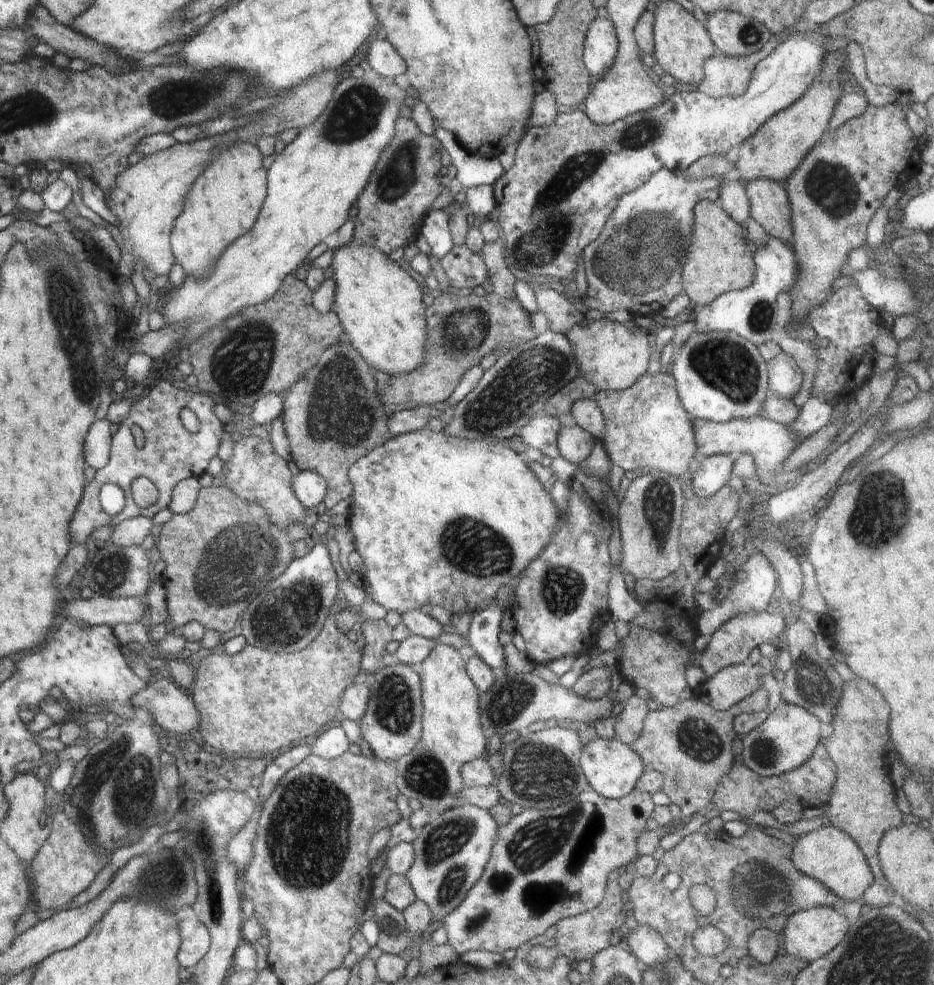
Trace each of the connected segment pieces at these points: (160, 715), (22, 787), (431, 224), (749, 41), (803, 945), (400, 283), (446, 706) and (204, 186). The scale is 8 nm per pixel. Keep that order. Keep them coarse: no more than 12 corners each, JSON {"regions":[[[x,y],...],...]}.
{"regions":[[[168,677],[133,698],[165,734],[193,736],[201,715]],[[34,772],[7,784],[12,818],[4,838],[30,866],[51,834],[46,800]],[[431,209],[421,232],[431,255],[442,259],[454,247],[450,210]],[[722,10],[705,30],[719,53],[750,55],[770,38],[760,22]],[[831,907],[793,913],[787,955],[810,964],[830,953],[850,922]],[[368,245],[335,249],[333,312],[375,371],[427,362],[416,280]],[[459,650],[418,670],[422,738],[395,759],[399,794],[432,817],[462,805],[488,740]],[[256,145],[223,149],[170,236],[186,277],[209,278],[256,223],[267,172]]]}

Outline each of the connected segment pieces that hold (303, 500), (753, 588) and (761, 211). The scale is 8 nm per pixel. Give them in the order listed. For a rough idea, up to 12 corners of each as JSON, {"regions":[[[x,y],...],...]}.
{"regions":[[[313,471],[293,478],[298,501],[311,512],[324,501],[327,483]],[[758,551],[743,565],[746,582],[698,611],[698,635],[740,615],[758,615],[778,597],[778,574]],[[783,182],[744,186],[751,218],[780,243],[793,243]]]}

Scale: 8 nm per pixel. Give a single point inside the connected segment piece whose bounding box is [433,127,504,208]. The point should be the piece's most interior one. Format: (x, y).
(471, 171)

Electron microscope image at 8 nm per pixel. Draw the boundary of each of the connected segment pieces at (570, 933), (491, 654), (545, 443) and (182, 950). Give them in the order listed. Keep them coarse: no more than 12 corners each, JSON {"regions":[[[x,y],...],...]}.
{"regions":[[[612,871],[601,904],[556,926],[555,950],[572,963],[609,948],[623,907]],[[508,607],[476,611],[466,636],[492,670],[507,669],[499,642],[500,620]],[[533,417],[518,438],[556,459],[558,417]],[[198,918],[177,922],[182,967],[194,967],[211,939]]]}

